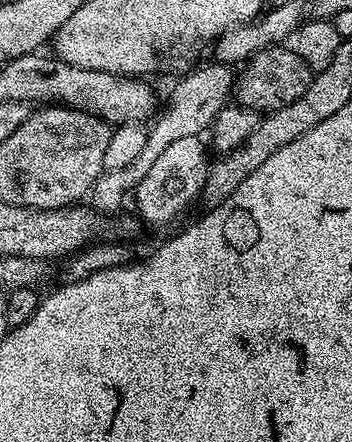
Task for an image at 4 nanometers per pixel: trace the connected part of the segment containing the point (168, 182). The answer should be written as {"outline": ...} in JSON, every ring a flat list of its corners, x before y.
{"outline":[[201,136,175,138,175,142,171,142,163,154,159,154,159,159,153,163,151,170,143,174,143,182,139,182,135,193,135,204,137,200,136,211,146,225,169,224,180,212,185,212,193,203,198,203,211,163,211,156,205,153,203,141]]}

